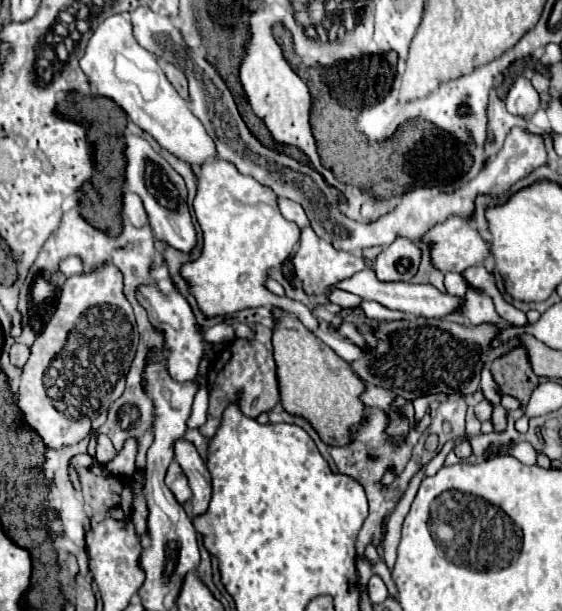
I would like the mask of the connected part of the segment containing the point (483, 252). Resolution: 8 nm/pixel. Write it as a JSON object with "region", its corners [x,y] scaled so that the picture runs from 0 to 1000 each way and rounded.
{"region":[[[799,354],[767,373],[753,393],[770,396],[767,422],[785,445],[824,445],[874,419],[874,406],[849,373],[817,354]]]}

